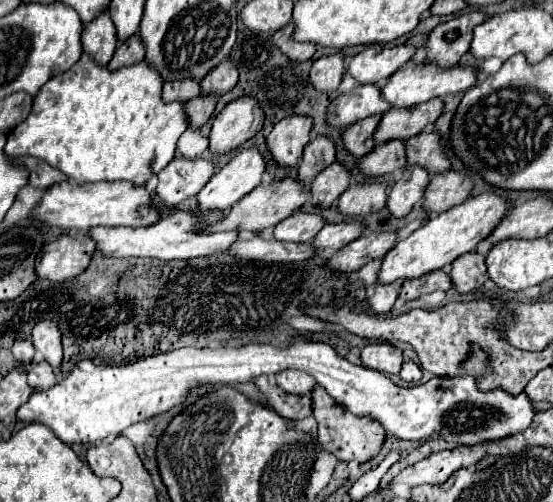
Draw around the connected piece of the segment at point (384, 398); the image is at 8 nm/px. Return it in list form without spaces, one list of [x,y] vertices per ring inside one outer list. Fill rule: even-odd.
[[[296,341],[284,349],[254,343],[246,347],[216,349],[184,347],[118,367],[96,365],[92,359],[82,359],[74,365],[70,375],[66,375],[54,387],[36,391],[30,401],[18,409],[18,419],[50,427],[68,445],[100,443],[108,435],[120,435],[126,427],[180,405],[184,395],[196,385],[224,387],[252,381],[258,375],[276,375],[284,369],[300,369],[312,375],[316,383],[322,385],[340,405],[356,415],[370,415],[398,439],[422,441],[432,433],[440,433],[444,441],[476,445],[520,433],[532,423],[534,417],[534,407],[526,393],[512,397],[502,389],[488,393],[478,391],[474,373],[482,373],[486,367],[486,353],[474,347],[474,353],[464,365],[462,377],[434,377],[424,385],[398,387],[384,373],[352,365],[326,343]]]

